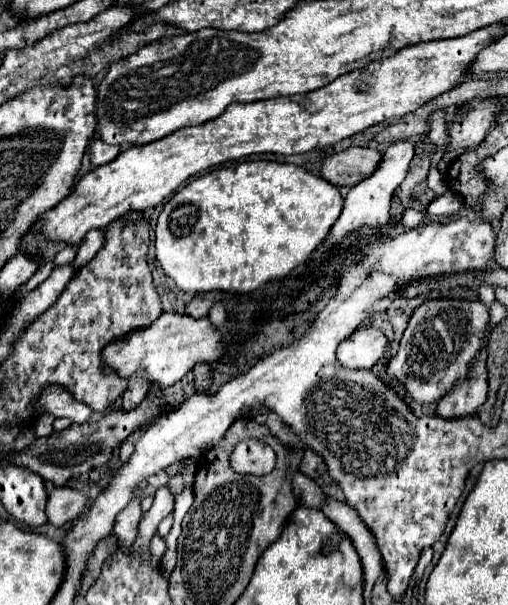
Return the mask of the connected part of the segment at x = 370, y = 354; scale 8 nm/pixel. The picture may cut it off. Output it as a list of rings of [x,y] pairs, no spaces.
[[[360,327],[336,349],[336,359],[346,369],[372,369],[384,355],[388,339],[380,329]]]

